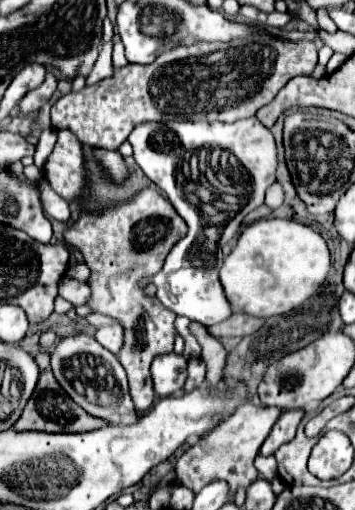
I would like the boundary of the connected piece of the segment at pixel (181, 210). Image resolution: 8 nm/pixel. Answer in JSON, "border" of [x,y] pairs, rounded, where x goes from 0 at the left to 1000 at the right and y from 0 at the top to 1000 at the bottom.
{"border":[[[727,231],[670,235],[659,243],[625,239],[406,239],[389,243],[361,278],[377,290],[377,314],[406,333],[406,341],[468,376],[479,400],[530,439],[530,459],[496,475],[479,490],[456,533],[434,545],[406,545],[394,551],[400,565],[434,557],[445,565],[445,588],[496,612],[501,620],[524,620],[541,631],[563,631],[575,639],[597,639],[648,624],[648,596],[625,573],[625,557],[614,549],[614,529],[625,522],[625,482],[648,475],[665,451],[682,439],[682,427],[744,400],[744,380],[755,365],[777,353],[777,282],[766,259],[732,243]]]}

